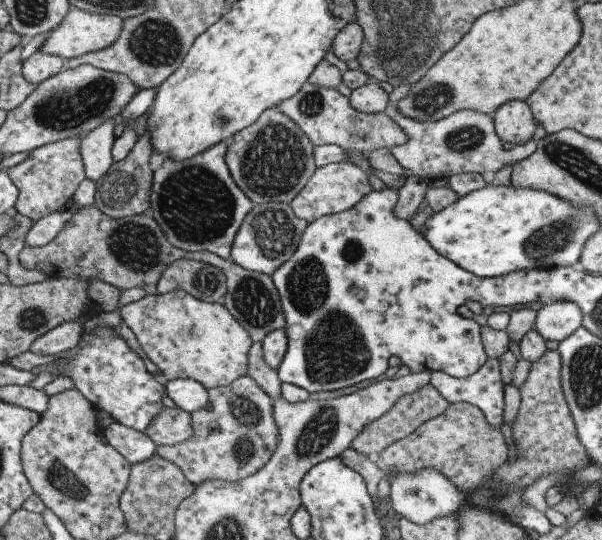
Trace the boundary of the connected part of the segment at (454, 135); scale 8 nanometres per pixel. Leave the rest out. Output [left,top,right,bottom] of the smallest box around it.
[383,101,535,184]

